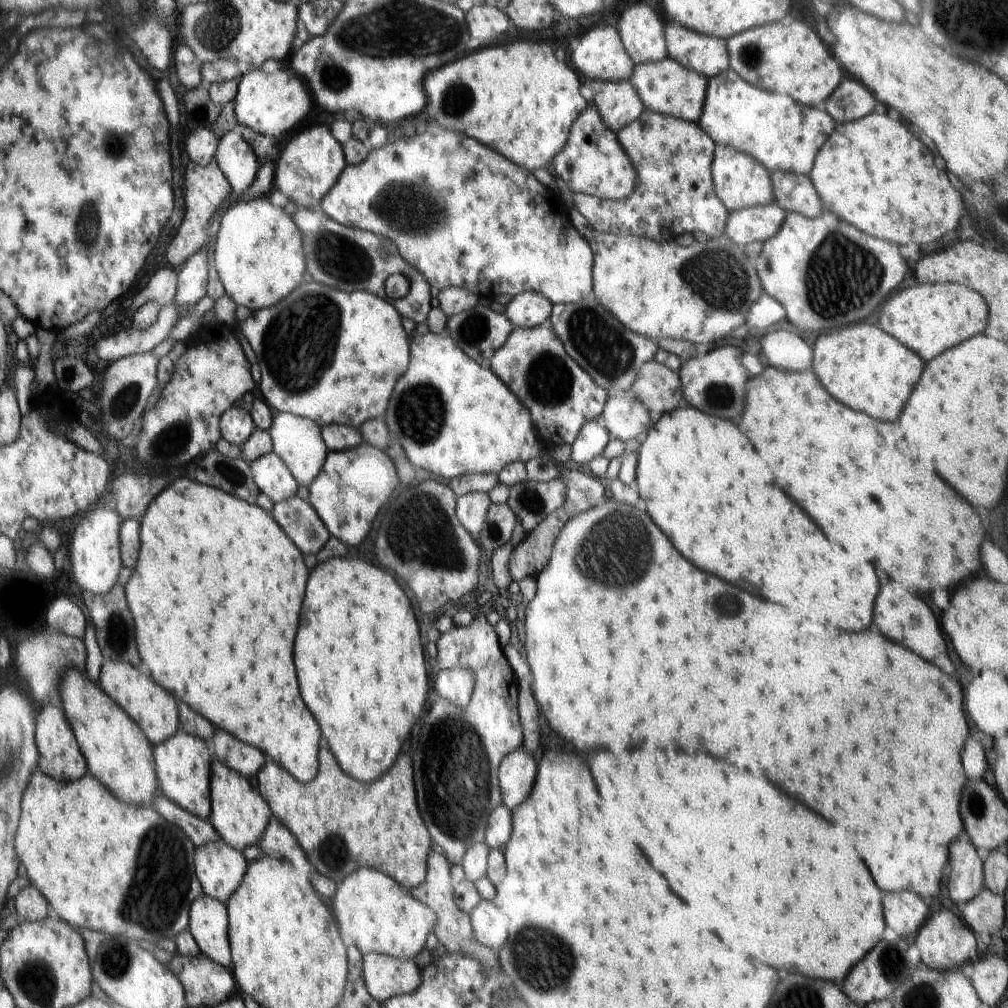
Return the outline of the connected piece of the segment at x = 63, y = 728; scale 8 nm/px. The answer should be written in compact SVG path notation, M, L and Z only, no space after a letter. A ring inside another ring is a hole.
M52 704L41 707L37 716L36 741L40 753L40 762L37 766L49 777L53 777L57 781L70 782L80 780L88 774L85 755L81 752L77 737L74 736L64 709Z

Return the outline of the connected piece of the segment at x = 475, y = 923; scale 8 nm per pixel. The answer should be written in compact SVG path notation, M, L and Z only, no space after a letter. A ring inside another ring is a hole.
M481 901L474 907L474 910L469 914L471 918L471 927L475 940L488 947L492 952L498 953L499 950L506 944L507 921L500 913L493 902Z

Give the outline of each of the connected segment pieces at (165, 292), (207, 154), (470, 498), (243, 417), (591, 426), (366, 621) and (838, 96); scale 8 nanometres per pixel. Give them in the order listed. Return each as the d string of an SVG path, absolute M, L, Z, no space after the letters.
M171 266L154 273L147 286L135 296L130 310L135 312L146 303L157 304L159 308L172 304L176 292L177 270Z
M198 125L186 138L184 149L188 158L198 166L206 166L214 160L219 138L206 126Z
M471 492L456 499L455 511L462 526L476 539L482 538L482 524L491 505L487 493Z
M232 405L219 420L221 438L241 447L250 438L256 428L249 411Z
M601 419L588 421L571 444L571 459L580 470L587 470L589 462L601 456L609 441L609 432Z
M330 558L318 564L306 584L294 642L294 664L304 704L316 719L339 767L363 783L379 779L394 764L412 726L422 716L428 694L420 630L410 600L394 576L358 558Z
M842 74L838 88L826 100L826 106L821 106L836 123L852 122L864 118L874 108L874 96L856 80Z

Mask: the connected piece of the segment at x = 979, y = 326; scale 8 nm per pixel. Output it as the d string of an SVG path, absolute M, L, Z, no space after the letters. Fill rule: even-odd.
M926 283L892 293L880 312L880 328L892 334L900 344L920 354L924 362L944 350L964 342L974 334L984 333L988 308L979 292L958 283Z

